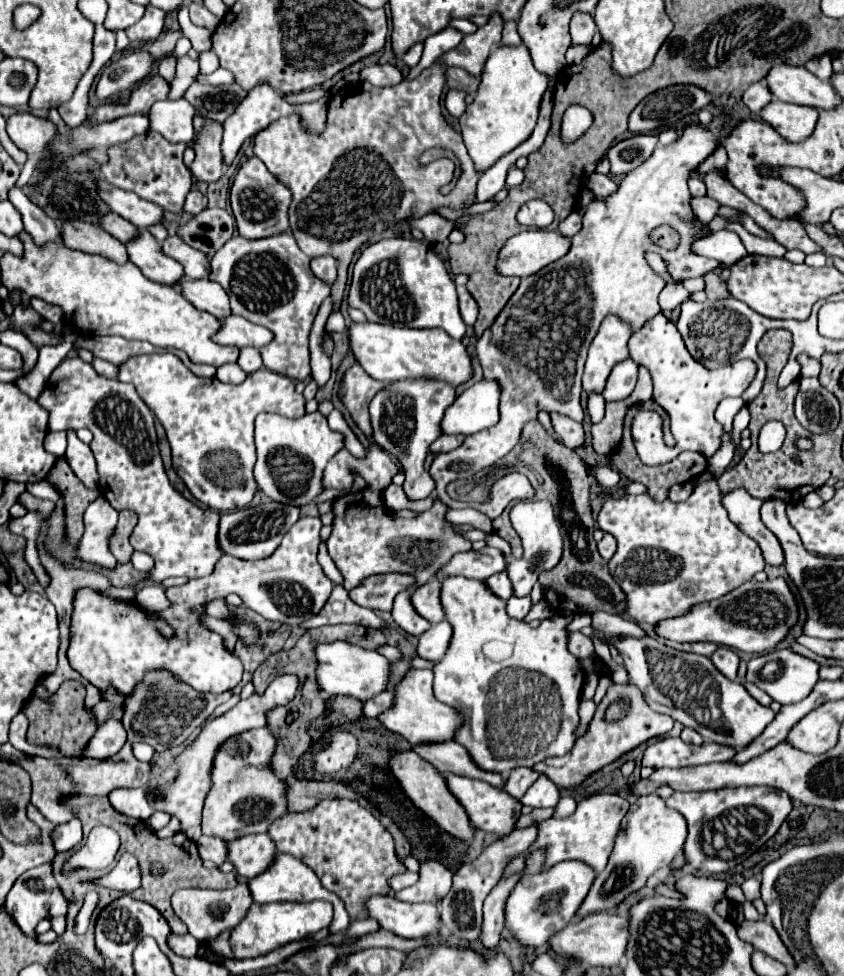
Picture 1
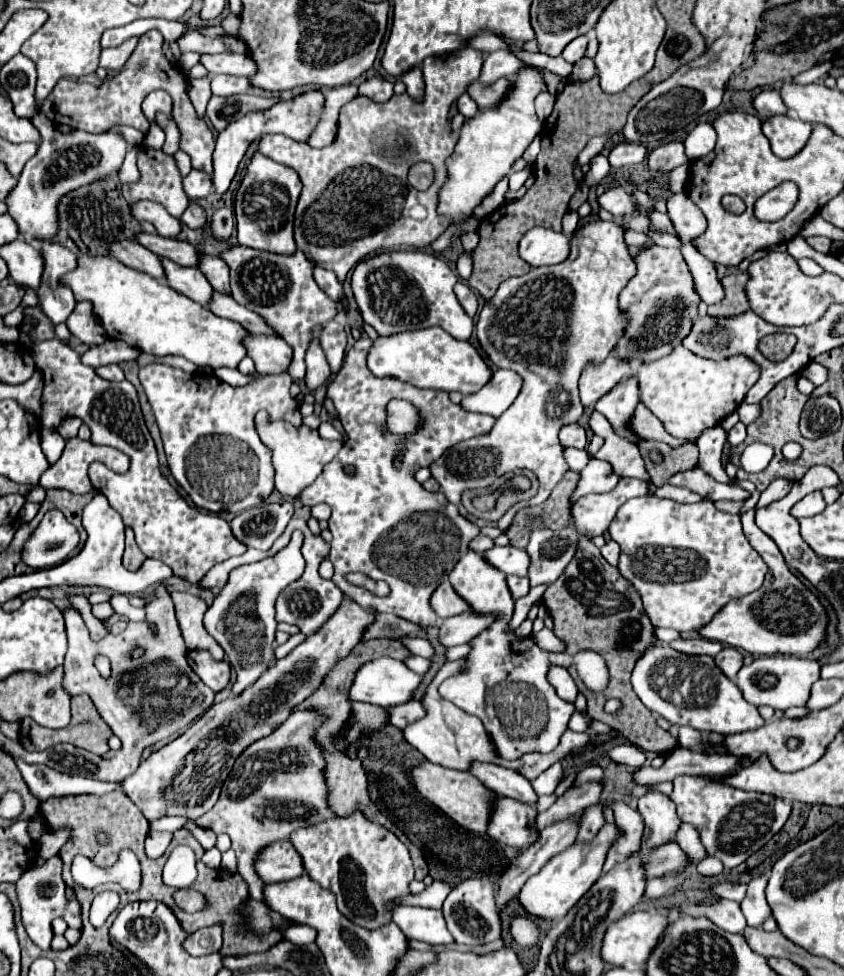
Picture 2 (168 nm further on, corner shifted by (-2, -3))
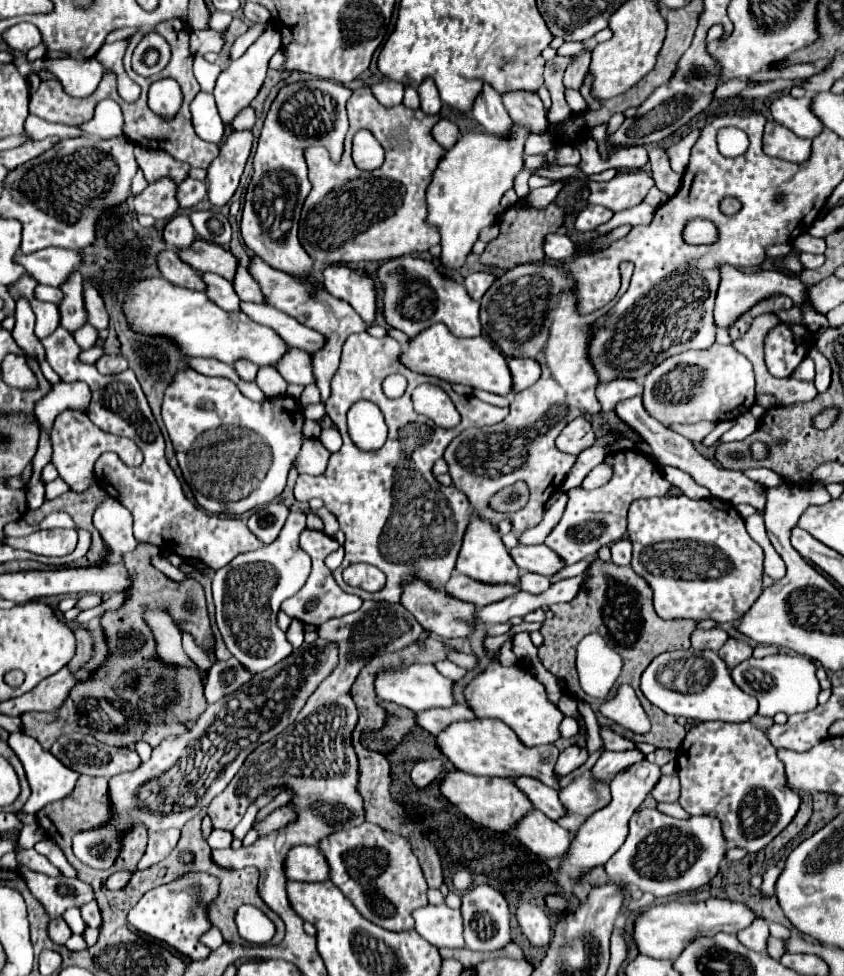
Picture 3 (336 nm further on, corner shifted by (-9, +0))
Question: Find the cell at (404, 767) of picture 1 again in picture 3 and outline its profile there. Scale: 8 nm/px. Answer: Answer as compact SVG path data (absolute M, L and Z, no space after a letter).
M453 770L447 774L447 778L441 782L443 796L457 806L467 818L471 818L475 824L485 826L493 832L509 832L525 814L533 812L531 800L513 786L513 780L509 778L487 778L487 776L469 776L461 770Z

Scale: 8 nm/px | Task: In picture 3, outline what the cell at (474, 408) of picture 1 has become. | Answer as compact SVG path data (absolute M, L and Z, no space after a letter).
M509 358L509 368L513 374L515 392L533 386L541 376L541 366L533 358Z

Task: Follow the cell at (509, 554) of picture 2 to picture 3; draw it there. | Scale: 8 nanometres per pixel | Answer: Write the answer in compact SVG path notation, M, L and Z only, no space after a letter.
M519 544L511 550L511 556L515 564L523 570L543 574L543 576L555 576L559 570L565 568L565 562L561 562L561 556L553 552L549 546L525 546Z

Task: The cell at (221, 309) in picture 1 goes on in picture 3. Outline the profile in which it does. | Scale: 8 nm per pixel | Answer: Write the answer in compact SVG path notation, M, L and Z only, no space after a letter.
M241 302L241 310L255 322L265 324L273 328L291 348L301 348L309 354L317 352L325 344L325 336L319 332L299 324L293 316L269 306L269 304L253 304L253 302Z

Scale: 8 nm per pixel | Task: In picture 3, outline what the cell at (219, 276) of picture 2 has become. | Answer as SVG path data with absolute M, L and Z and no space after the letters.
M239 264L233 288L239 294L239 298L245 300L245 302L257 302L257 304L265 302L265 296L261 292L259 284L253 280L253 276L249 274L249 268L245 264Z

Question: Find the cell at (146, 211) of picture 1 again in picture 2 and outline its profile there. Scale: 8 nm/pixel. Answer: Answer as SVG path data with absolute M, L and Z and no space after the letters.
M154 201L130 203L130 213L134 215L136 221L150 221L158 229L158 235L176 237L180 233L178 219L172 217L160 203Z

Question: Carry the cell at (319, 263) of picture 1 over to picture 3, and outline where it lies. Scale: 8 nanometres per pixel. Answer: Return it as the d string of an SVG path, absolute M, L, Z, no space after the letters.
M333 264L323 270L323 282L331 296L349 302L367 324L373 324L377 310L377 290L375 280L367 274L367 270L347 264Z

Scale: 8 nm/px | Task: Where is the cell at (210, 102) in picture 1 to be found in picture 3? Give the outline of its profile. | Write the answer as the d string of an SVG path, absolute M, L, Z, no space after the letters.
M245 108L235 120L233 120L233 130L245 130L245 128L251 128L255 124L255 112L253 108Z

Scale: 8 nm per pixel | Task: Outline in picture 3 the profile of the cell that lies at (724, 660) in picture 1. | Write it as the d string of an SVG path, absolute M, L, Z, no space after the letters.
M729 638L725 646L719 648L719 658L727 664L727 668L735 668L739 662L747 660L751 654L753 654L753 648L743 642L743 640L737 640L737 638Z

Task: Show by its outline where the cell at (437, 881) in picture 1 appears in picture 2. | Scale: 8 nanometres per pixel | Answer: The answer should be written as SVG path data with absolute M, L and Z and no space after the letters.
M432 881L422 893L418 895L404 895L401 899L394 901L394 905L409 905L418 907L430 907L430 909L440 909L446 895L450 893L450 885L446 881Z

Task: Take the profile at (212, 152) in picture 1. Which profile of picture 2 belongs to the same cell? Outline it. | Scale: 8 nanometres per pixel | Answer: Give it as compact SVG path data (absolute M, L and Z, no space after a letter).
M192 169L192 171L184 177L184 189L186 189L186 193L188 193L188 197L190 197L192 201L210 195L210 193L212 193L212 187L214 187L214 185L210 183L210 175L204 173L204 171L194 171L194 169Z

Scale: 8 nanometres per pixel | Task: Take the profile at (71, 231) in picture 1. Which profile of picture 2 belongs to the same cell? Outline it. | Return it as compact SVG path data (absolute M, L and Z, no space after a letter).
M136 241L110 243L108 255L118 259L120 263L124 263L126 267L132 267L136 271L144 271L144 273L152 275L154 279L164 279L164 271L162 271L158 255L154 255L152 251L148 251L146 247L142 247Z

